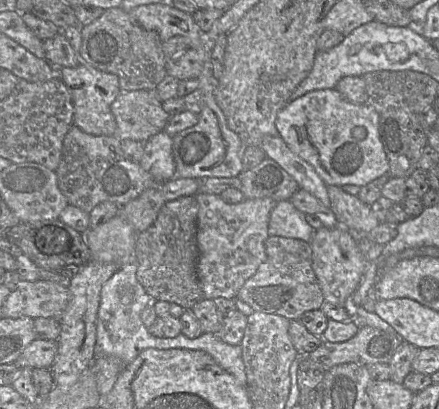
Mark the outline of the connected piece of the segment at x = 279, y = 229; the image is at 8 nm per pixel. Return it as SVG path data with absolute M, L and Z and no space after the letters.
M277 202L270 213L268 224L269 236L299 239L310 244L313 229L306 221L305 214L290 202Z

